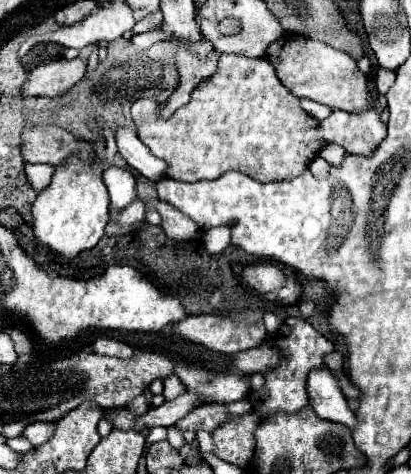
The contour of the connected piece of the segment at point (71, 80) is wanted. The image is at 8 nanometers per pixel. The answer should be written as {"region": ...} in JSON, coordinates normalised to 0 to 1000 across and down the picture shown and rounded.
{"region":[[[141,124],[112,137],[92,137],[68,154],[54,184],[54,205],[136,205],[180,184],[209,154],[209,129],[200,124]]]}

